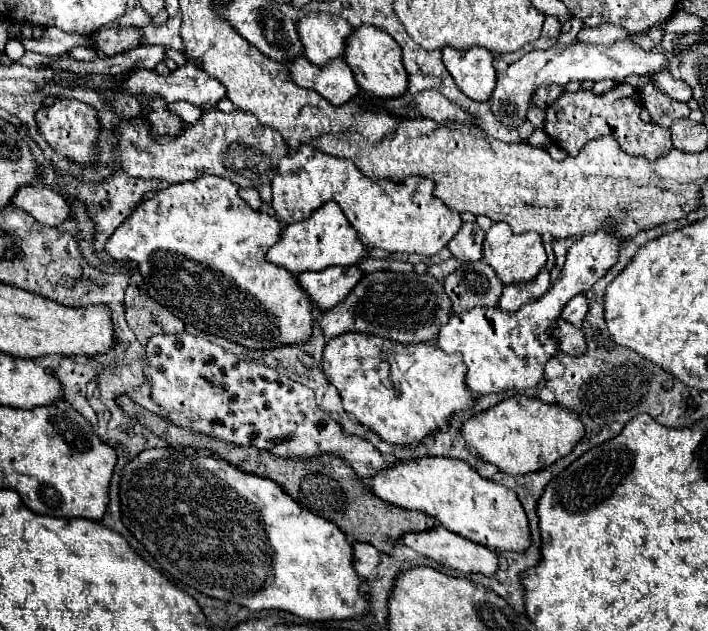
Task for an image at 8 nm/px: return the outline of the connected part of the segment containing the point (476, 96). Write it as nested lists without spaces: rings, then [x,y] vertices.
[[[445,46],[443,62],[449,74],[455,78],[457,86],[473,100],[489,100],[495,88],[495,68],[493,68],[493,54],[483,50],[481,46],[473,46],[469,50],[455,50]]]

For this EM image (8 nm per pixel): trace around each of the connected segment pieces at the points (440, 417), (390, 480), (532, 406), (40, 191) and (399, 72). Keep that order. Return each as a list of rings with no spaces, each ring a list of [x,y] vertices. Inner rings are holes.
[[[347,332],[327,342],[323,352],[323,370],[327,380],[339,390],[343,398],[345,412],[353,414],[363,426],[379,434],[389,444],[399,446],[417,446],[427,440],[429,434],[435,430],[441,430],[449,418],[455,412],[469,410],[475,406],[475,396],[469,390],[465,382],[465,364],[461,354],[447,354],[435,344],[395,344],[381,336],[371,334],[359,334],[359,332]],[[397,354],[407,354],[413,358],[413,364],[409,370],[395,370],[395,358]]]
[[[425,456],[409,464],[395,464],[371,478],[369,488],[379,498],[433,516],[447,530],[499,552],[525,552],[531,546],[529,520],[513,490],[485,480],[473,466],[455,458]]]
[[[511,396],[497,406],[469,418],[463,424],[465,442],[485,460],[495,464],[501,472],[523,476],[549,468],[559,458],[567,456],[573,446],[583,438],[585,428],[579,416],[557,404],[541,402],[539,398]]]
[[[43,184],[23,186],[13,198],[13,206],[23,208],[43,226],[59,226],[71,218],[71,204]]]
[[[369,24],[355,28],[345,42],[343,60],[351,68],[359,88],[365,90],[367,94],[377,98],[393,98],[407,92],[407,72],[403,70],[401,64],[401,50],[399,44],[387,32]]]

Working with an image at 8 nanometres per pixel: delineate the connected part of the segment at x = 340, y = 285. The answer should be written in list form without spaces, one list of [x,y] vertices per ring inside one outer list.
[[[329,266],[319,272],[303,272],[297,278],[321,310],[331,310],[363,278],[363,270],[359,266]]]

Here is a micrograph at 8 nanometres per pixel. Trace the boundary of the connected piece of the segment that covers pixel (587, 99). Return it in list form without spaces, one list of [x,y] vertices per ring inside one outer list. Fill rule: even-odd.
[[[619,84],[605,94],[593,94],[583,89],[577,92],[565,91],[545,110],[545,132],[569,156],[575,156],[589,140],[601,138],[603,134],[615,134],[623,150],[635,156],[643,154],[645,158],[659,158],[667,154],[673,148],[670,129],[662,128],[653,121],[645,123],[639,118],[639,112],[639,94],[627,84]]]

